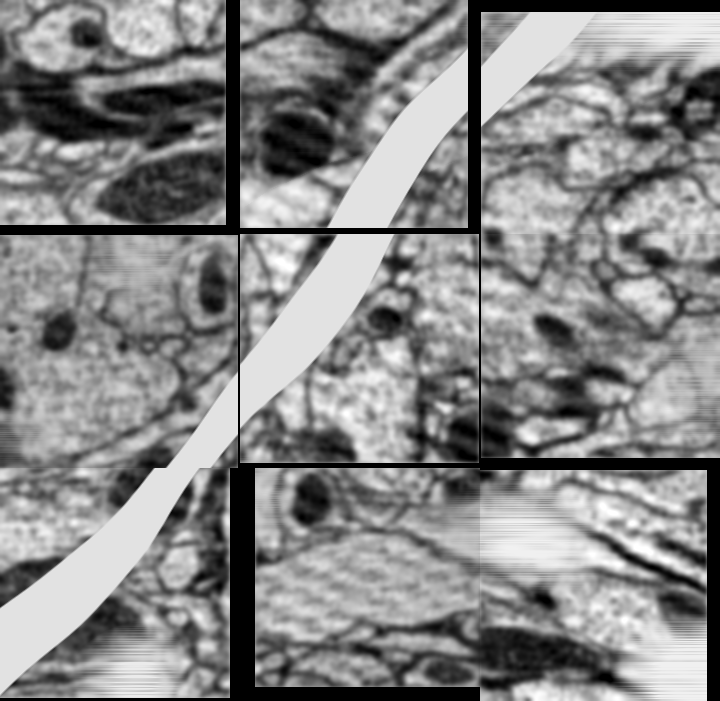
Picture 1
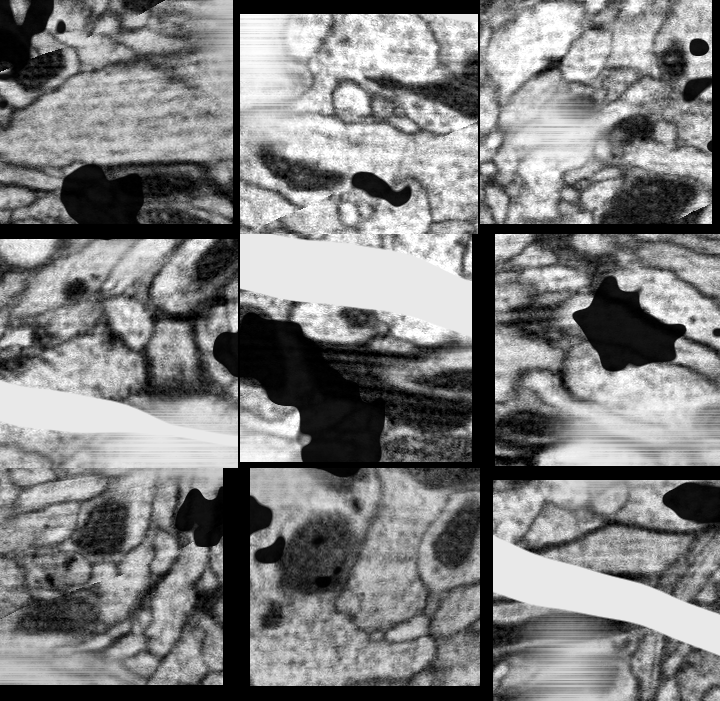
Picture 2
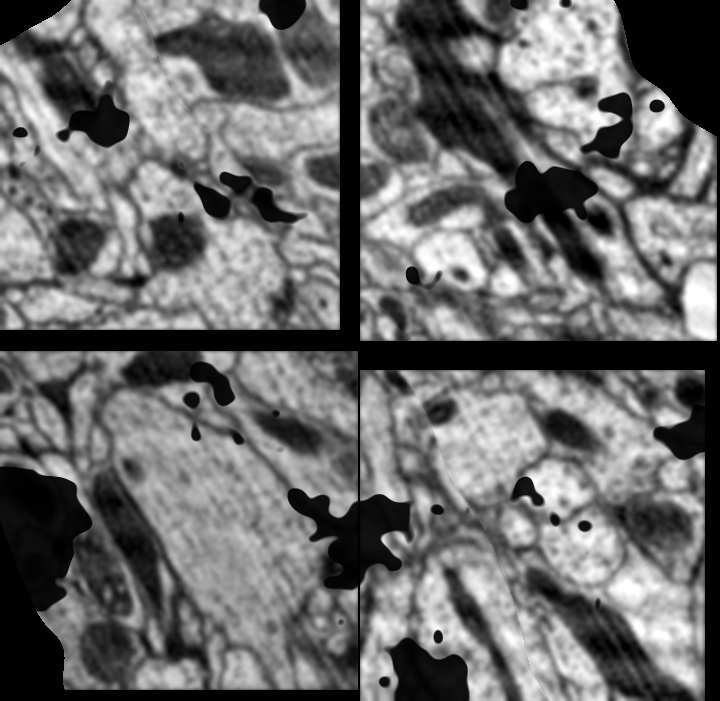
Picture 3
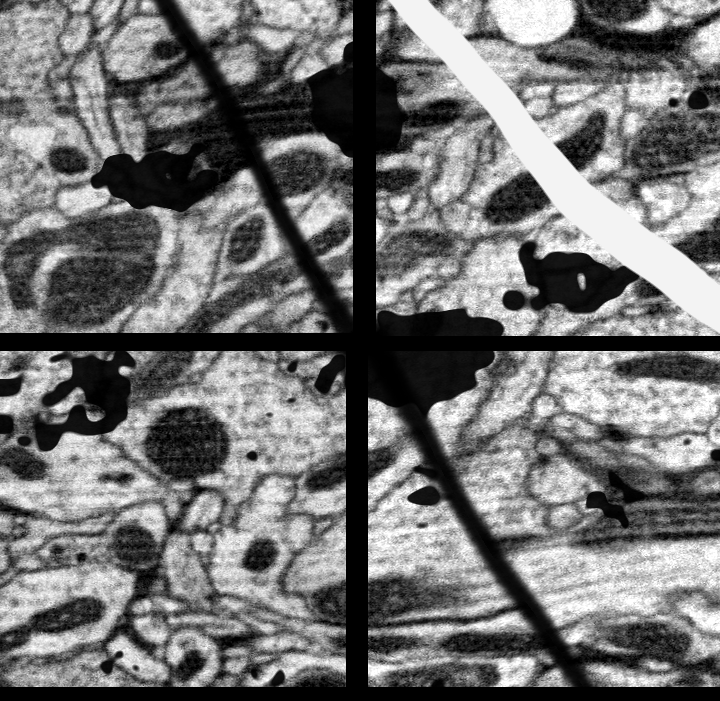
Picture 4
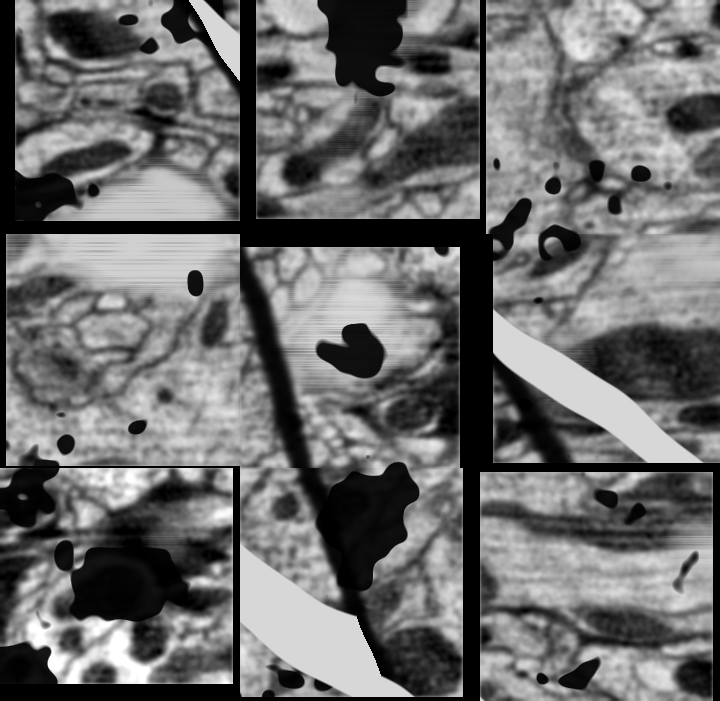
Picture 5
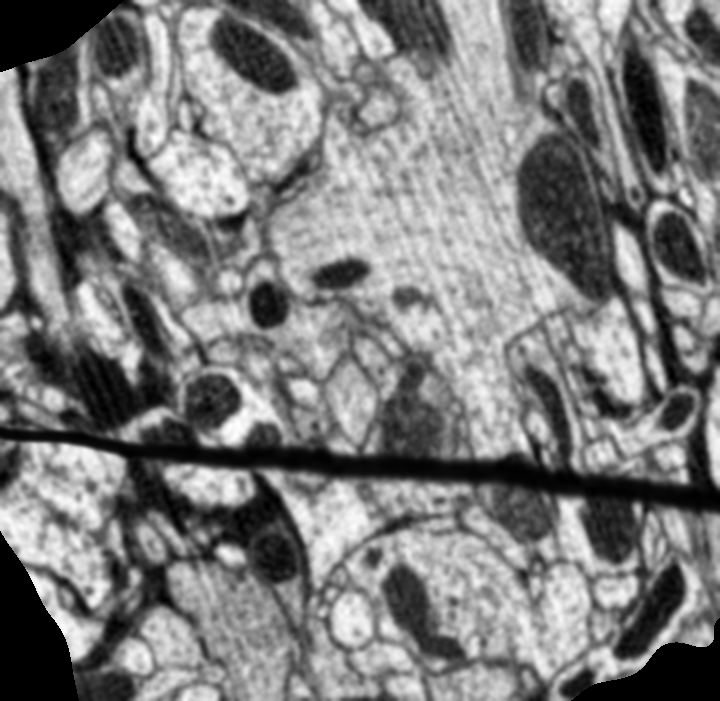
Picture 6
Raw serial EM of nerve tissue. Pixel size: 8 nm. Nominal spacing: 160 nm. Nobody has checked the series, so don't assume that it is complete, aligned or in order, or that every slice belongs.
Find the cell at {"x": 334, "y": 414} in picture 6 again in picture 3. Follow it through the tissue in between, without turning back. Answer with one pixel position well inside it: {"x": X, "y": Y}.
{"x": 372, "y": 420}

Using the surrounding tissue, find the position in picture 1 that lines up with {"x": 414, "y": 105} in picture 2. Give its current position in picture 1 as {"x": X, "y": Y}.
{"x": 709, "y": 282}

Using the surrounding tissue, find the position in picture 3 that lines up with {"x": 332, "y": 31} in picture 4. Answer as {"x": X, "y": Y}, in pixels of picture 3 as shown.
{"x": 629, "y": 174}

